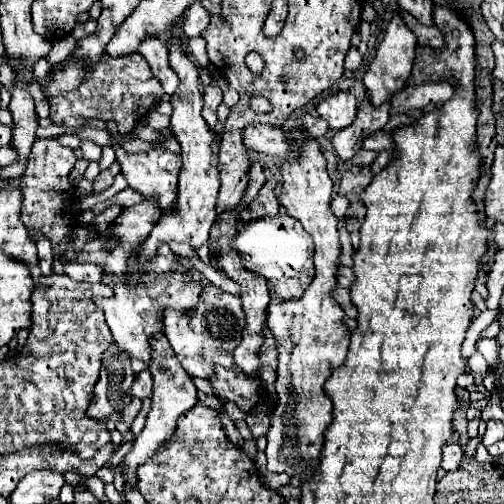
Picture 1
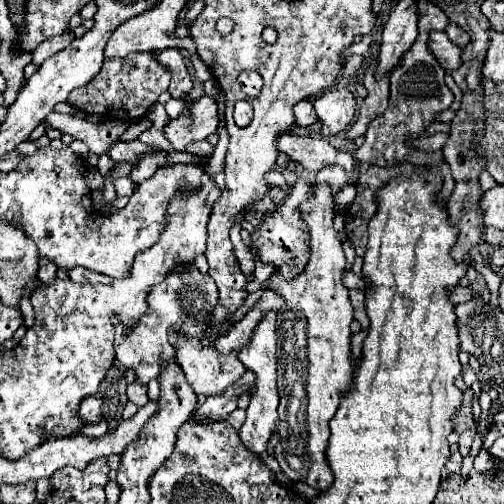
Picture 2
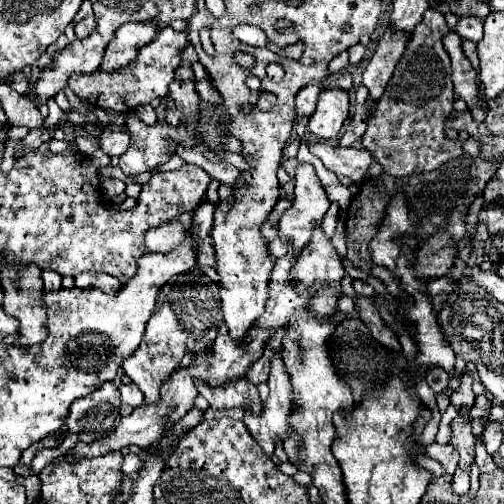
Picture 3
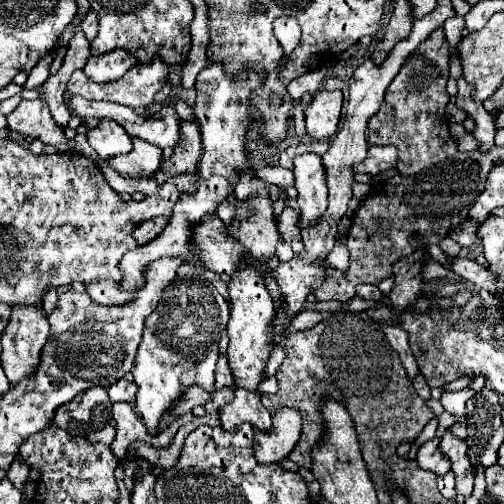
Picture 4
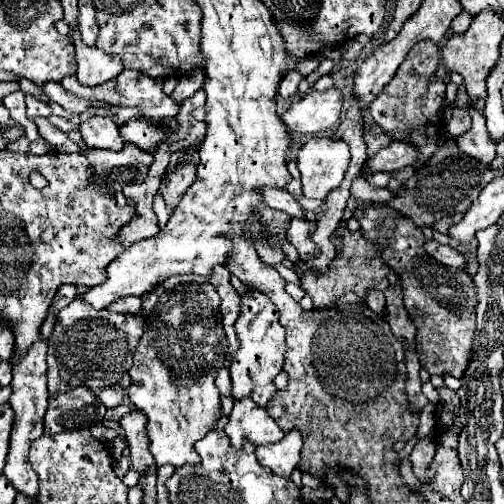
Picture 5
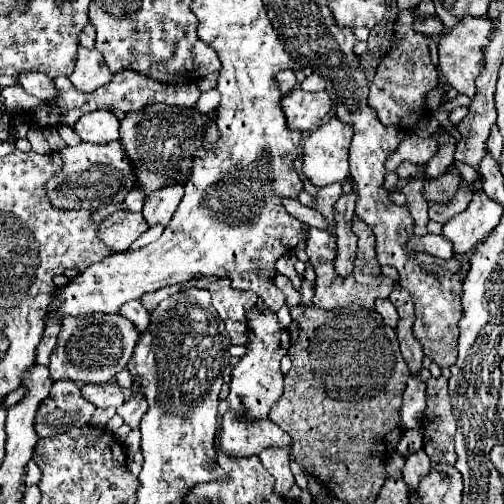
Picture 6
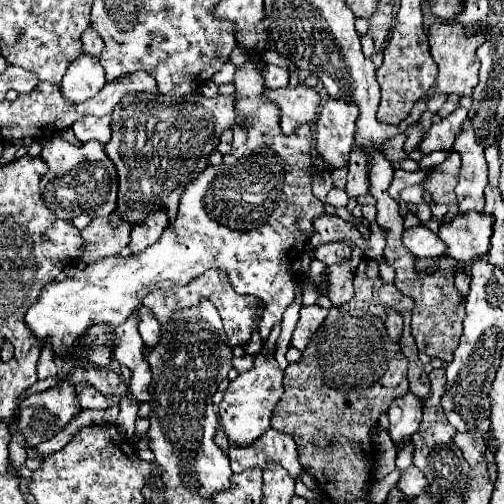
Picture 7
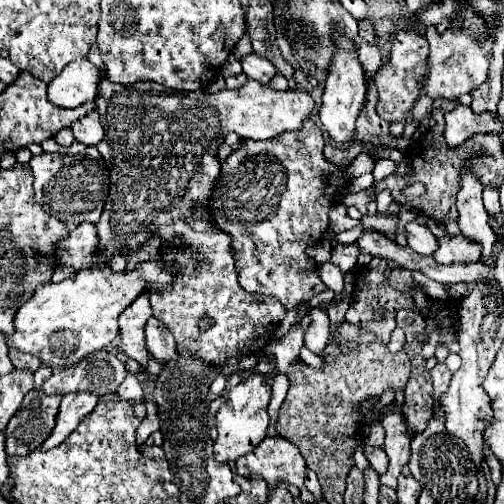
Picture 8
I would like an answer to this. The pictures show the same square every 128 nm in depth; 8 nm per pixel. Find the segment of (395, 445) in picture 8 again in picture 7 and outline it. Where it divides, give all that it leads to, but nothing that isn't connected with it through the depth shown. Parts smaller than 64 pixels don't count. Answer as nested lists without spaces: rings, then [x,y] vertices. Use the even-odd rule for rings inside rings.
[[[408,392],[390,404],[388,418],[390,418],[388,432],[398,450],[402,446],[402,442],[408,440],[420,428],[422,402],[412,392]]]

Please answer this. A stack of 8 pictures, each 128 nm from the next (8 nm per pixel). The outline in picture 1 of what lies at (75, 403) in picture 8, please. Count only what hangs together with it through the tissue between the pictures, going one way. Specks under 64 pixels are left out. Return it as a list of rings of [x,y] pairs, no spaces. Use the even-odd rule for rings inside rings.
[[[142,370],[136,378],[134,378],[134,384],[130,388],[130,394],[134,398],[146,398],[152,394],[152,376],[150,376],[150,370]]]

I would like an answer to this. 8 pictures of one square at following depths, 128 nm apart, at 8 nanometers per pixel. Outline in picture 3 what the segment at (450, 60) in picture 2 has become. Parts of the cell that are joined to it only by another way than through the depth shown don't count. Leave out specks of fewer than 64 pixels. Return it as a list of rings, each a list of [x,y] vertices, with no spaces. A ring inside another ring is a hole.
[[[448,32],[444,36],[444,44],[446,50],[452,58],[452,80],[454,80],[454,92],[468,104],[468,106],[476,106],[476,104],[484,104],[482,98],[478,98],[478,72],[472,68],[470,60],[464,56],[462,48],[460,48],[460,36],[456,32]]]

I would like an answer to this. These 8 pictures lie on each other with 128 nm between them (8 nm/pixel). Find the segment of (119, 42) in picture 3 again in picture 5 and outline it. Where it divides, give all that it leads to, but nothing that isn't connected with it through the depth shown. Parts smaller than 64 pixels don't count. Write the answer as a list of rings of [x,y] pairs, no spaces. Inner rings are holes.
[[[70,26],[70,38],[76,46],[76,62],[78,62],[78,72],[76,78],[80,84],[84,86],[100,86],[112,78],[116,78],[116,74],[120,74],[124,70],[122,62],[106,52],[100,52],[100,48],[96,46],[86,46],[80,40],[80,31],[76,26]]]

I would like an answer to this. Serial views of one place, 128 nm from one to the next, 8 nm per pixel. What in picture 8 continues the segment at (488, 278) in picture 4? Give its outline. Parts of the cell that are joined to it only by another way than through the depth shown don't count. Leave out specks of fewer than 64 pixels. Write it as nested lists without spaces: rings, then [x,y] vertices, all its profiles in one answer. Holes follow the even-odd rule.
[[[418,222],[406,224],[406,238],[408,238],[408,246],[418,254],[430,256],[438,248],[436,236],[424,224],[418,224]]]

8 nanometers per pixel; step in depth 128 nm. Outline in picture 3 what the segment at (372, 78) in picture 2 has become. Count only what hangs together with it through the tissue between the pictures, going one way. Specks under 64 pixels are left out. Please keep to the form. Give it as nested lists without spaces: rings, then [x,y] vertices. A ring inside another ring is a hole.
[[[392,26],[386,28],[382,40],[376,46],[374,56],[370,58],[364,74],[362,74],[362,84],[370,90],[370,98],[372,100],[380,100],[398,60],[404,54],[404,48],[410,40],[408,32],[400,32],[394,30]]]

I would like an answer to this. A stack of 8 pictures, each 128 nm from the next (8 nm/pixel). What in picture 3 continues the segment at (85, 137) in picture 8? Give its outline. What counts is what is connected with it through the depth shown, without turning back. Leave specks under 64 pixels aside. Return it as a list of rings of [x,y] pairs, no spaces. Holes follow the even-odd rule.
[[[102,130],[100,138],[98,138],[100,148],[102,148],[110,158],[122,156],[122,154],[128,150],[128,142],[130,142],[128,132],[116,132],[116,130]]]

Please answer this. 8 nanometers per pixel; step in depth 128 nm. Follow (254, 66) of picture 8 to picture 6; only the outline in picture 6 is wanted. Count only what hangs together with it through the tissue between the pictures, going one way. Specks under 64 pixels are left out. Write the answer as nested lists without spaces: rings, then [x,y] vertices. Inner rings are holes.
[[[280,70],[280,72],[276,74],[276,84],[278,84],[278,88],[280,88],[282,94],[288,94],[288,92],[296,86],[296,76],[294,76],[294,72],[292,72],[292,70]]]

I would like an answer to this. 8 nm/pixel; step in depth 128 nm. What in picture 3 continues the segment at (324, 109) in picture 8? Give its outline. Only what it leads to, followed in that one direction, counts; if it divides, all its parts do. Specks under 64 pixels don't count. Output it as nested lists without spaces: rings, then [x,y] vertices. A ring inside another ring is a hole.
[[[298,164],[294,176],[294,202],[278,224],[280,232],[294,242],[296,254],[300,254],[300,250],[308,244],[312,238],[312,228],[322,222],[328,206],[330,200],[316,176],[314,166]]]

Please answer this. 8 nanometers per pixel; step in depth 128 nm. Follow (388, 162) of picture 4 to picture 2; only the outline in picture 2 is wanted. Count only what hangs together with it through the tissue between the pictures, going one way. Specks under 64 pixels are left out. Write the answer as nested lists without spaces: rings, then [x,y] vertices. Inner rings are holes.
[[[282,134],[278,138],[280,152],[286,152],[290,160],[300,164],[306,170],[318,172],[324,166],[342,166],[344,172],[354,178],[358,176],[358,166],[352,154],[336,150],[330,142],[326,142],[322,136],[298,136],[298,134]]]

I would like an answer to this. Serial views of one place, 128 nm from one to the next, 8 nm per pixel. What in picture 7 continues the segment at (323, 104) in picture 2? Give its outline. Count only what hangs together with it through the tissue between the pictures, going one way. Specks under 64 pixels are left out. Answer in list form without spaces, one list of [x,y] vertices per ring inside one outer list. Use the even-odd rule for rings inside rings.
[[[304,84],[294,88],[280,88],[280,90],[264,90],[264,96],[272,100],[280,108],[280,128],[282,134],[292,134],[300,124],[310,122],[316,114],[316,106],[320,104],[320,96],[314,88]]]

